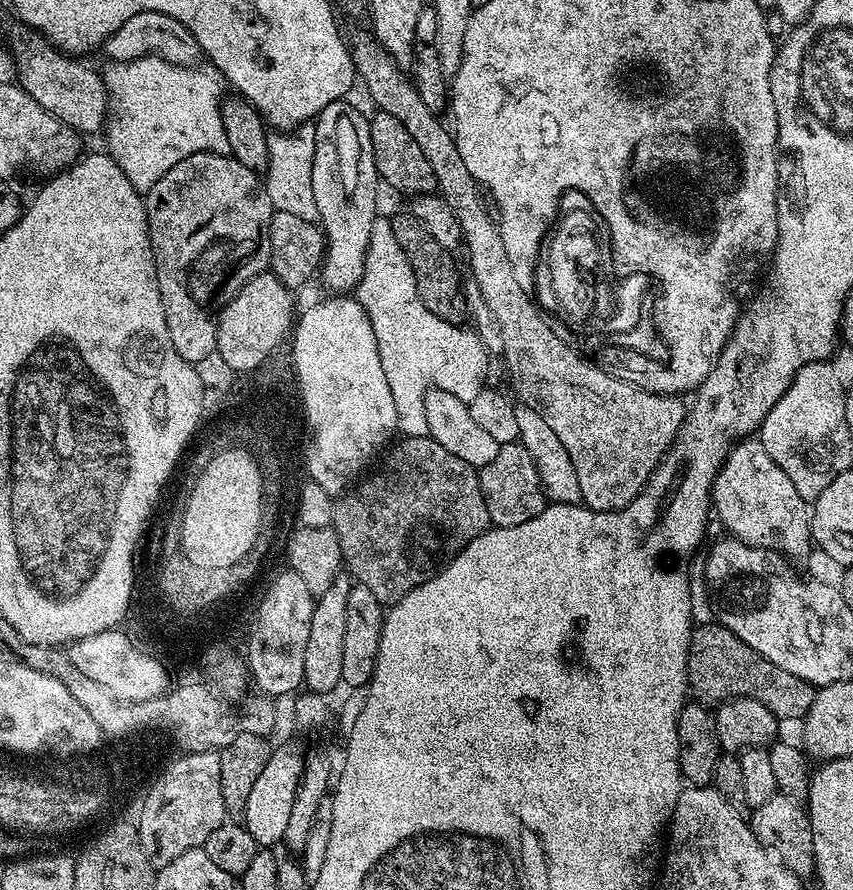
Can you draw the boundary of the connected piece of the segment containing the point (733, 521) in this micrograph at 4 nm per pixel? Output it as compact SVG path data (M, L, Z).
M745 437L733 445L712 483L712 501L715 517L721 521L725 531L747 545L774 549L785 557L793 558L806 555L808 544L810 548L813 543L809 501L804 500L798 490L794 490L794 482L790 482L790 478L774 462L758 438Z

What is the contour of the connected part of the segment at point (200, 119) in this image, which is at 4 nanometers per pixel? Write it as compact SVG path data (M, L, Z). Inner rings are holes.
M158 55L143 56L137 60L117 60L107 66L109 68L103 69L102 72L110 105L110 119L106 124L106 151L114 162L118 162L122 174L130 178L135 188L152 188L158 178L178 166L178 162L190 158L190 154L213 152L223 156L229 155L230 142L226 139L226 126L222 124L220 113L222 80L219 75L211 71L203 72L203 67L200 66L187 68L171 64Z

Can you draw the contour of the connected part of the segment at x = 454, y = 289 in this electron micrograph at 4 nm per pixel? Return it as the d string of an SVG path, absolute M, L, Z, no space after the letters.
M411 214L393 215L391 222L394 238L398 238L398 246L402 246L410 262L410 270L414 270L414 282L426 310L430 310L430 314L438 314L438 318L446 322L463 325L464 316L466 320L466 292L462 284L460 288L460 272L456 269L455 258L452 257L455 255L449 249L438 246L438 242L434 242L434 238L426 234L426 230Z

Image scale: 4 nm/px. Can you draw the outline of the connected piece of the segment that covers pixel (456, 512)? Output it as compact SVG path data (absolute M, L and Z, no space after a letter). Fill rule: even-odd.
M431 436L397 439L383 460L384 465L369 480L361 479L335 501L332 527L338 534L344 555L343 567L350 573L351 579L366 586L366 590L370 590L370 594L374 594L381 604L391 606L410 594L410 590L435 576L468 543L488 531L492 519L486 510L479 471L462 462L458 454L450 454L446 446Z

